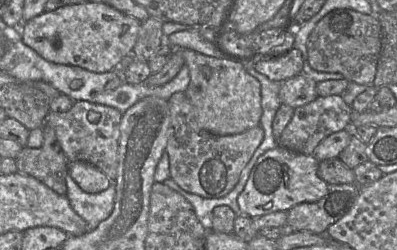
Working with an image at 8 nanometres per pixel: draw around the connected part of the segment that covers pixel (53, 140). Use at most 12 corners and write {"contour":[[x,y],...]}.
{"contour":[[55,131],[40,148],[24,147],[18,172],[66,195],[68,160]]}

